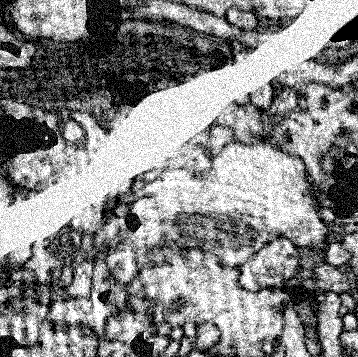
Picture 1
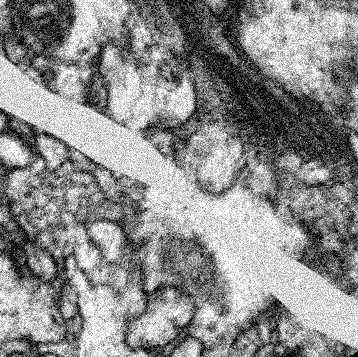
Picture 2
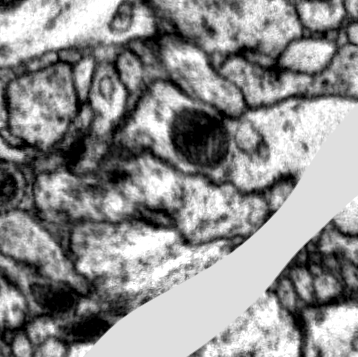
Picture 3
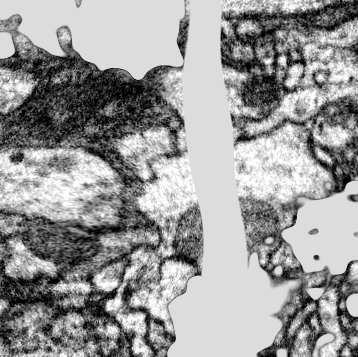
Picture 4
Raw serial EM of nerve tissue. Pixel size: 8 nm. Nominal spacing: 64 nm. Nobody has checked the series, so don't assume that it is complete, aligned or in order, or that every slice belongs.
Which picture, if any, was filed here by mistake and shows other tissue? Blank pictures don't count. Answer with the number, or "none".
3

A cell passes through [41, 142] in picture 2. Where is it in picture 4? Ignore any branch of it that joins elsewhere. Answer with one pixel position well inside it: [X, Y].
[107, 280]

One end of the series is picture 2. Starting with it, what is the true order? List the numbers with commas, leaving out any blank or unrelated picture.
2, 1, 4

